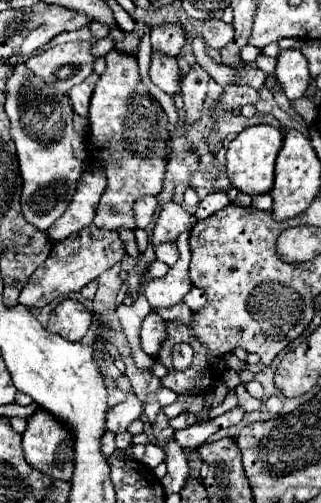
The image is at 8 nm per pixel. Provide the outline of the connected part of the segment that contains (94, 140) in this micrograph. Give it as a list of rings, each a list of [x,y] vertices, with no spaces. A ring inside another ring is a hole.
[[[108,52],[106,72],[100,76],[90,102],[90,138],[88,152],[98,162],[106,164],[108,188],[100,198],[94,224],[102,230],[134,230],[132,204],[140,196],[156,196],[162,190],[166,172],[166,136],[168,118],[160,102],[150,96],[150,110],[134,110],[134,96],[146,100],[148,90],[140,80],[138,60],[126,52]]]

